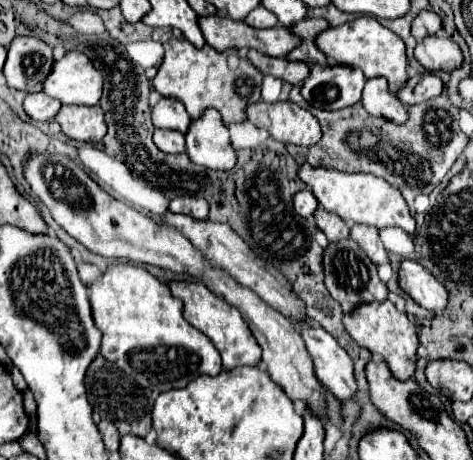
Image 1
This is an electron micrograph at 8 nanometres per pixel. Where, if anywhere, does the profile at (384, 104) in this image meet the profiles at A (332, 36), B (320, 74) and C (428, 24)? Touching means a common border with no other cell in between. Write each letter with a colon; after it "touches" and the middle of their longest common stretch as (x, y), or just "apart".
A: touches (386, 81)
B: touches (362, 90)
C: apart

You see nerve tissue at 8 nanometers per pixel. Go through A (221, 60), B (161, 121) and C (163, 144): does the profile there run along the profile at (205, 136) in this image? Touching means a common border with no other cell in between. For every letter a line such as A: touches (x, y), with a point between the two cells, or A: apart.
A: touches (213, 109)
B: touches (189, 127)
C: touches (185, 143)

